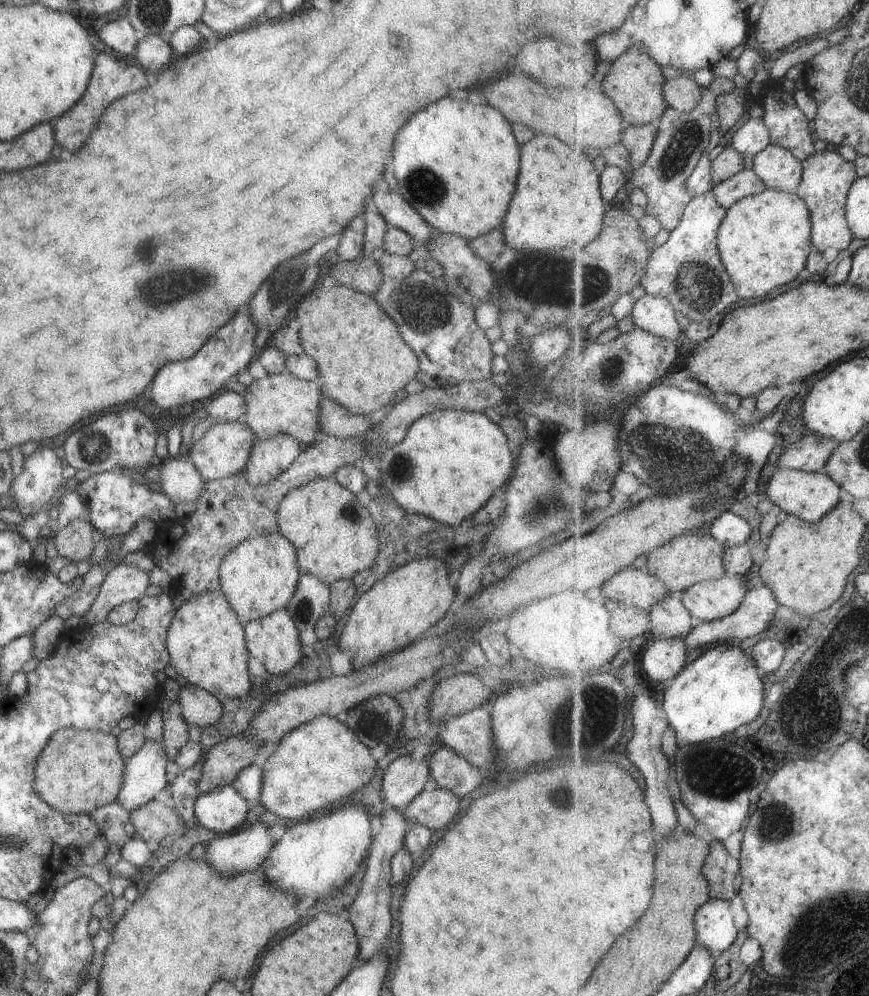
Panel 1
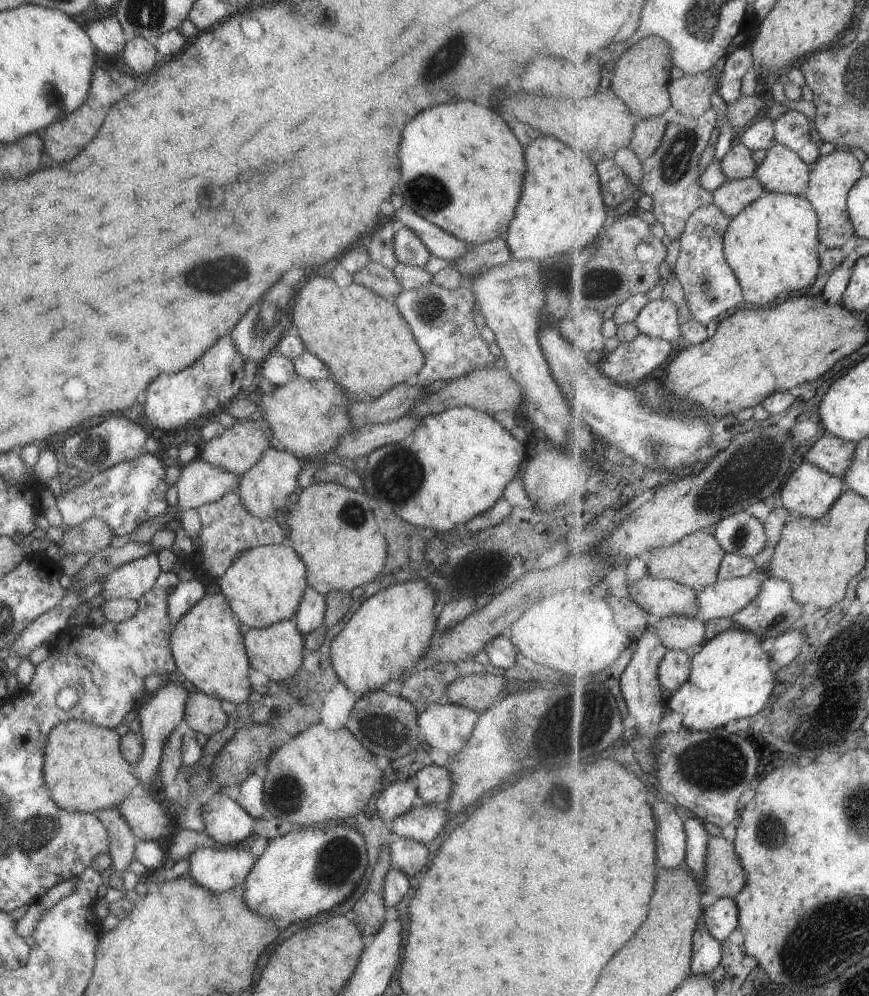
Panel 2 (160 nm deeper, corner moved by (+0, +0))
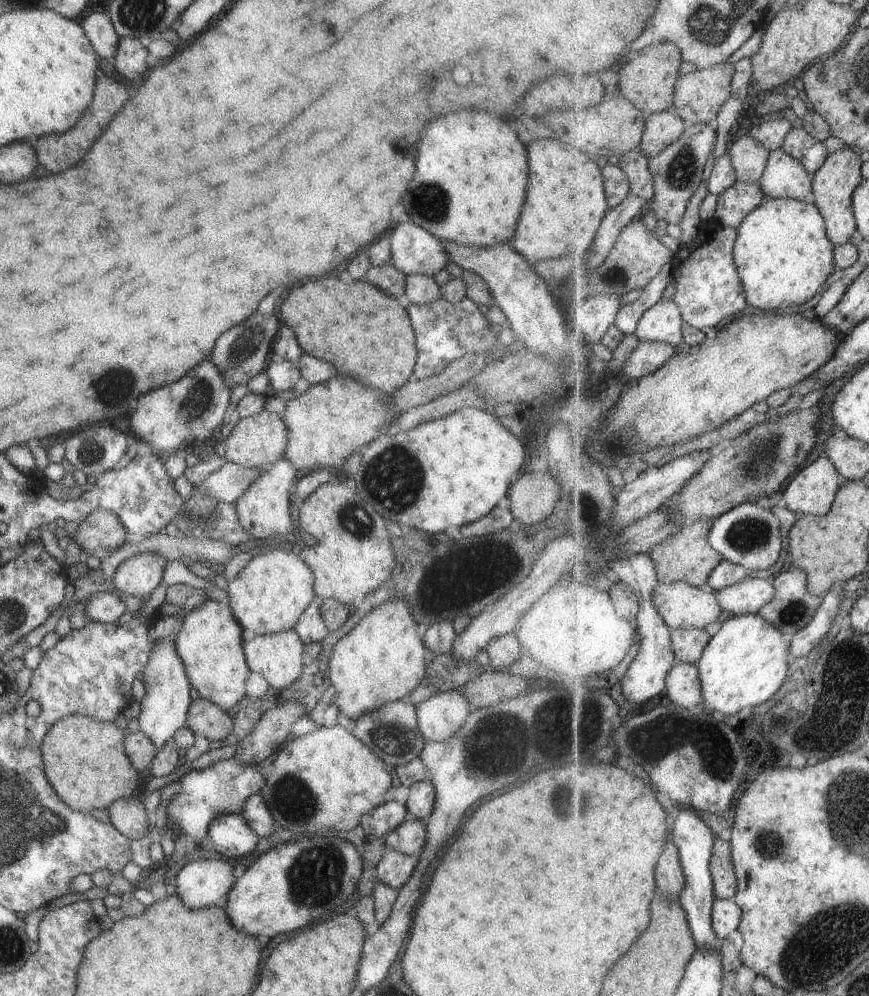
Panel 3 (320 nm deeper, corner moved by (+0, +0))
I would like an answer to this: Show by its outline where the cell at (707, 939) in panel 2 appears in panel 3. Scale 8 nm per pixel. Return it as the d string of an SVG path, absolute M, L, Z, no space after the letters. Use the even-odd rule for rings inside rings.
M693 808L674 810L671 820L673 821L672 844L678 848L686 878L686 885L680 896L681 906L687 913L698 948L717 952L720 950L723 940L715 932L712 923L714 902L717 898L714 891L714 878L710 869L716 836L709 824L706 824L705 820L701 820L700 813Z

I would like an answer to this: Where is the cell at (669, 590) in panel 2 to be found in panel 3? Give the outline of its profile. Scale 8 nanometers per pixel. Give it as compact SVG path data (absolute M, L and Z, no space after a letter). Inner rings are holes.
M659 583L653 591L654 601L663 615L665 622L671 629L703 629L711 622L717 622L721 618L721 610L724 608L720 603L717 592L708 587L696 587L687 583Z

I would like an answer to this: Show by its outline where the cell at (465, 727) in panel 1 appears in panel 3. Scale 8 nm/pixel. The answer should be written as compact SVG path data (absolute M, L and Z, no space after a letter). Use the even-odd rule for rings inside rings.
M453 688L439 691L414 707L417 730L426 741L449 738L463 724L471 706L466 698Z

